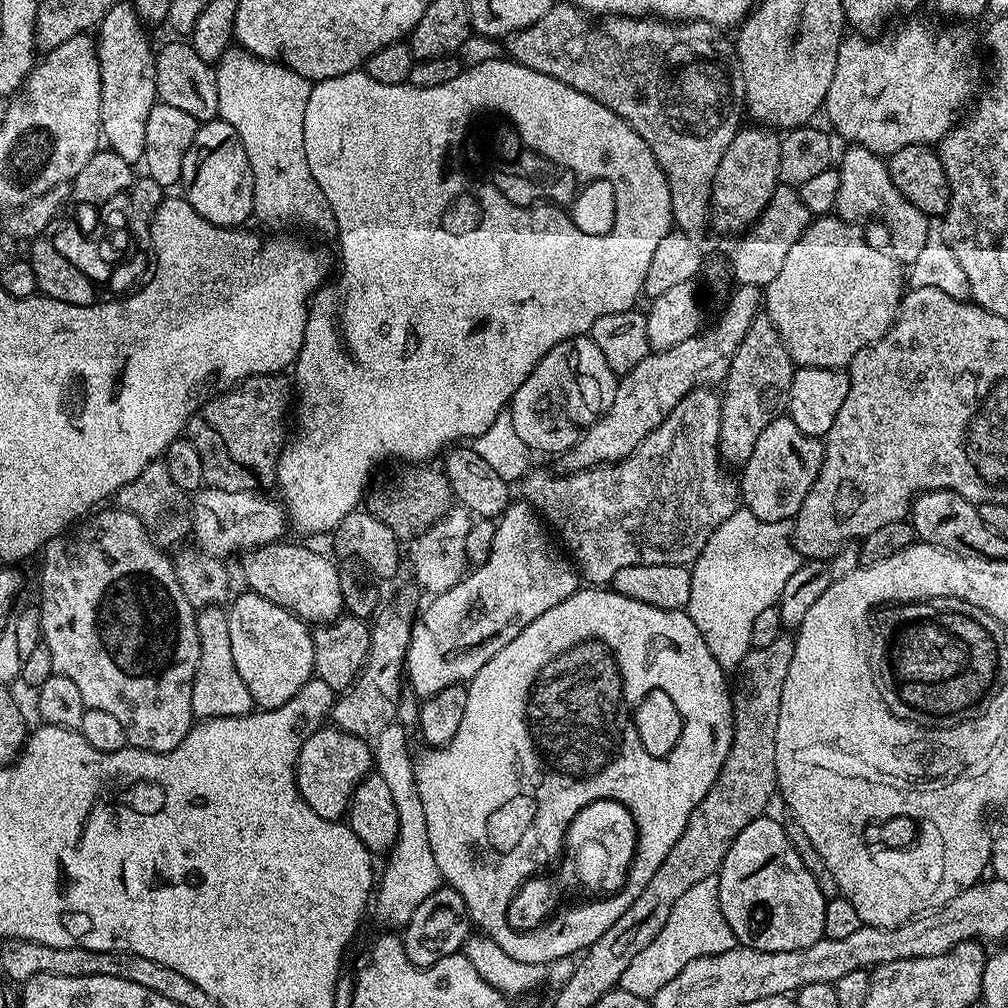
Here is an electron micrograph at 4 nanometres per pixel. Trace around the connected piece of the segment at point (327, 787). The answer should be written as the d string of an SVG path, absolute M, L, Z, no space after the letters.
M322 726L304 739L296 763L296 785L310 810L327 820L340 820L348 811L354 790L374 768L374 752L363 736Z

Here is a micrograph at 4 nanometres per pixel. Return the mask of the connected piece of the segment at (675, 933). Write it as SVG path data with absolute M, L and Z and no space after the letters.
M716 876L702 878L702 882L694 882L678 902L670 910L670 918L666 918L666 926L658 930L658 938L642 950L626 966L618 985L626 994L638 994L638 998L648 1000L677 976L690 962L698 958L706 958L714 954L726 954L726 950L737 947L734 930L730 930L730 922L722 914L722 906L718 898L718 879Z

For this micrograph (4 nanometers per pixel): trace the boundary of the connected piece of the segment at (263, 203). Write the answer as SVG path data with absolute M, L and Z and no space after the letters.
M239 46L229 48L215 65L215 69L219 119L230 122L230 126L238 130L238 138L242 138L242 146L246 149L246 158L250 158L250 170L254 174L252 211L255 219L269 224L272 227L269 229L272 230L313 228L316 232L335 233L336 223L330 210L330 202L326 194L318 190L318 182L314 182L314 174L310 174L310 162L306 162L306 142L302 122L306 119L306 102L312 89L310 81L277 61L252 56Z

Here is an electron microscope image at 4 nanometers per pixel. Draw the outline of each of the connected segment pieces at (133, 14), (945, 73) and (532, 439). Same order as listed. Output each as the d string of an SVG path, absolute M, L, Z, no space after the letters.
M118 2L100 20L94 32L96 57L100 63L100 81L102 82L102 106L100 107L100 131L105 145L118 158L136 166L144 159L146 150L146 122L150 119L150 110L158 103L156 95L156 52L148 41L149 29L131 3Z
M908 18L904 25L897 32L892 32L889 36L884 36L881 40L869 39L864 34L848 34L840 41L840 49L838 50L838 58L836 59L836 69L834 70L834 79L830 81L830 90L824 99L823 115L828 115L828 120L832 123L831 131L837 137L848 140L844 142L855 142L859 147L876 153L881 158L892 156L898 150L902 150L902 146L914 146L915 144L927 144L929 146L939 145L940 140L949 132L950 129L956 127L961 119L962 113L969 107L968 104L968 83L972 80L972 72L968 69L968 63L972 60L972 36L964 28L944 28L941 32L935 32L928 24L923 24L920 20L912 20L916 18Z
M591 335L576 336L573 340L563 340L554 350L550 350L534 366L530 378L518 386L512 395L510 411L514 427L522 442L533 453L553 452L559 454L573 448L582 433L614 402L618 377L606 366L606 357L592 341Z

